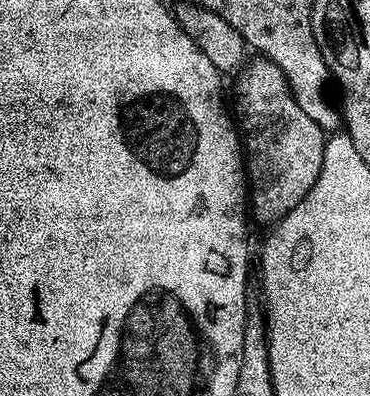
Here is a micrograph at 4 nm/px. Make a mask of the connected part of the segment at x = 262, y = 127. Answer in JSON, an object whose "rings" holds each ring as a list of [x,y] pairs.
{"rings":[[[256,57],[253,60],[253,63],[252,60],[245,62],[235,76],[237,79],[234,115],[238,120],[238,130],[246,152],[246,178],[250,192],[251,218],[255,222],[257,219],[260,223],[275,225],[288,216],[290,209],[294,209],[294,205],[298,205],[298,201],[302,201],[318,181],[324,160],[326,133],[318,125],[314,125],[314,121],[310,121],[302,105],[298,105],[282,69],[278,69],[274,61],[263,57]]]}

